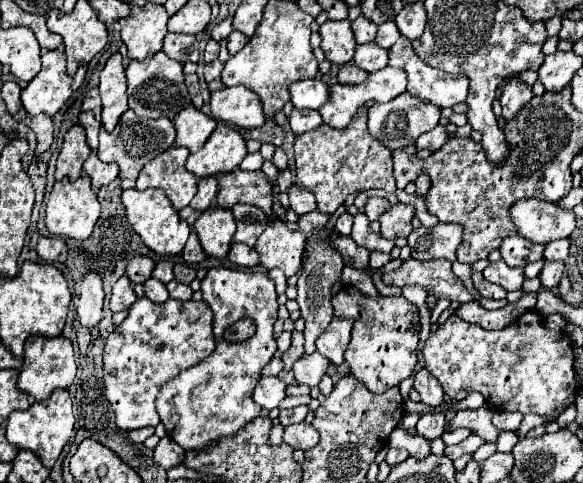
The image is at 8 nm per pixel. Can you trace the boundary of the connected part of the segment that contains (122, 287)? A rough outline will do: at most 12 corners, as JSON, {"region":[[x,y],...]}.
{"region":[[123,275],[113,285],[111,311],[127,311],[137,301]]}

